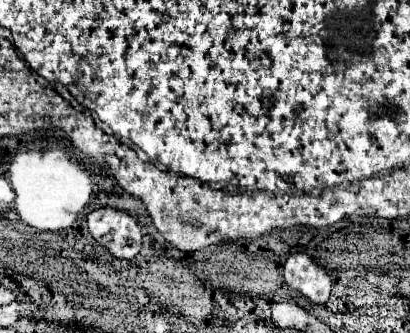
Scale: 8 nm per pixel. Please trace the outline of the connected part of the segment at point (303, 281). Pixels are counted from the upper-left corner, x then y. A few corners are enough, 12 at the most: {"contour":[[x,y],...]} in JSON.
{"contour":[[307,253],[283,265],[285,283],[325,303],[331,277]]}

